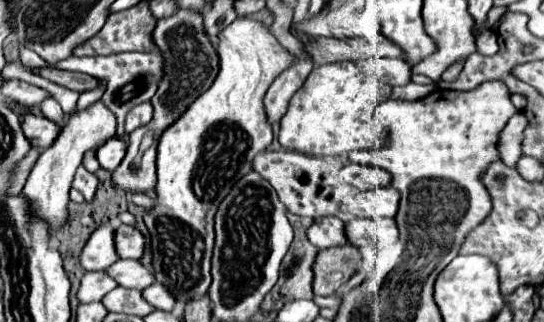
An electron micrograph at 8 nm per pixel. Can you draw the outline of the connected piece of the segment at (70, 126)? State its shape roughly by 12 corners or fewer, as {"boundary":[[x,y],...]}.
{"boundary":[[103,102],[69,118],[23,194],[51,232],[67,222],[83,154],[115,136]]}

